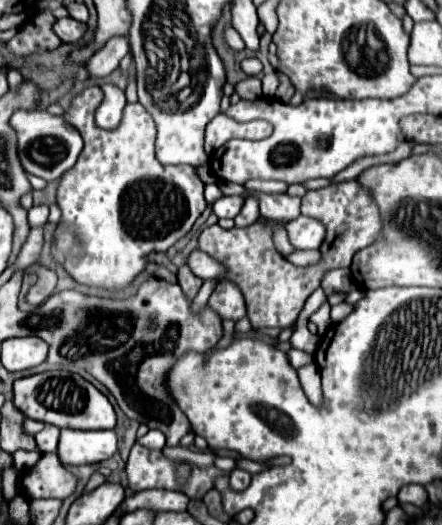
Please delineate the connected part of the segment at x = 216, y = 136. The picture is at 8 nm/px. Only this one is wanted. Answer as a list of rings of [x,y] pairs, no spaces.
[[[218,114],[205,129],[204,150],[211,155],[230,138],[266,138],[272,128],[268,122],[236,122],[226,114]]]

